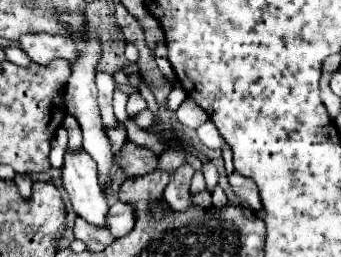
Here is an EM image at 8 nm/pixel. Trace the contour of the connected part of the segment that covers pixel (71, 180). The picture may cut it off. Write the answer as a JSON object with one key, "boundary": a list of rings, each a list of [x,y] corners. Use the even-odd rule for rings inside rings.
{"boundary":[[[84,151],[66,153],[62,181],[72,201],[74,213],[90,225],[106,227],[106,215],[110,205],[98,181],[96,161],[92,161],[92,157],[88,157],[88,153]]]}

